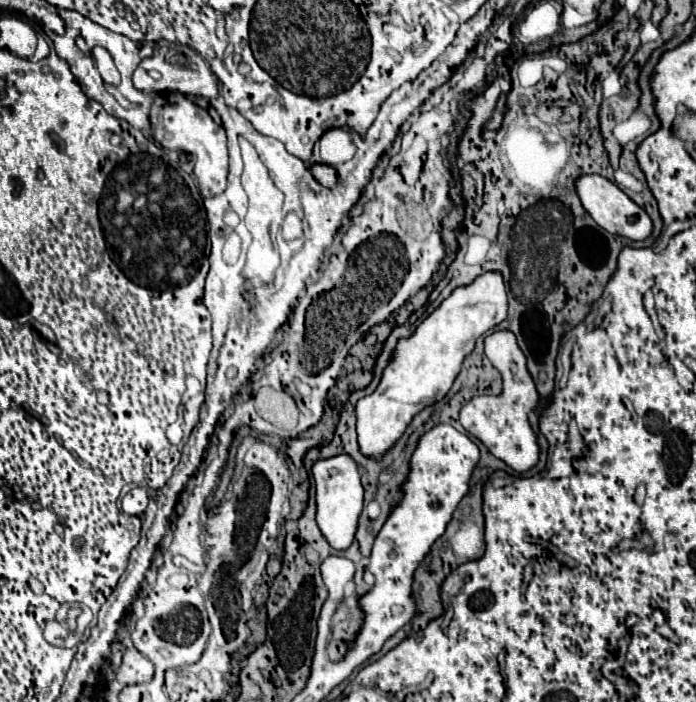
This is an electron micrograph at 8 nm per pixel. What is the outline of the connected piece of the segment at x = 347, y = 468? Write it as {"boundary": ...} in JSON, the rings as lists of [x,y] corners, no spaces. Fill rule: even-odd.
{"boundary":[[[337,455],[317,461],[313,465],[313,477],[317,483],[317,525],[333,549],[349,549],[355,539],[359,515],[363,511],[363,487],[359,469],[349,455]]]}

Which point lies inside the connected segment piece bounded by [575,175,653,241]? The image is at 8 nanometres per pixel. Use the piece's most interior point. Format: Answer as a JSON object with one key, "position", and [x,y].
{"position":[610,207]}

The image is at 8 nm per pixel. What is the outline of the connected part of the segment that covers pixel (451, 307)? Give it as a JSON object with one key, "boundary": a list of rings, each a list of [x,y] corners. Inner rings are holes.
{"boundary":[[[485,273],[471,285],[455,289],[409,339],[401,339],[397,343],[395,359],[383,371],[377,391],[357,403],[357,437],[361,453],[379,461],[401,439],[417,413],[449,393],[461,371],[463,359],[473,351],[475,341],[505,319],[507,293],[501,273]]]}

